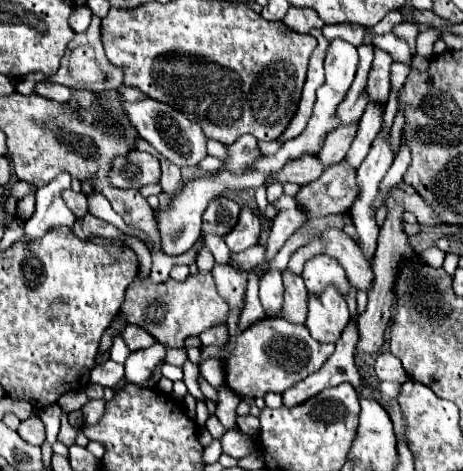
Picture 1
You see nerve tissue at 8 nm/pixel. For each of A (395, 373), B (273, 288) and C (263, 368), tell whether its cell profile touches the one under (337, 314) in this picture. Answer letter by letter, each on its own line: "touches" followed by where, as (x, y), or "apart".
A: apart
B: apart
C: touches (314, 337)

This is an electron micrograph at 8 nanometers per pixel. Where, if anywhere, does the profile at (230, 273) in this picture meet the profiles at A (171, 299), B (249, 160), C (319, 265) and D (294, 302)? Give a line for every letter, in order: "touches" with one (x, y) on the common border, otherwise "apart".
A: touches (218, 290)
B: apart
C: apart
D: apart

